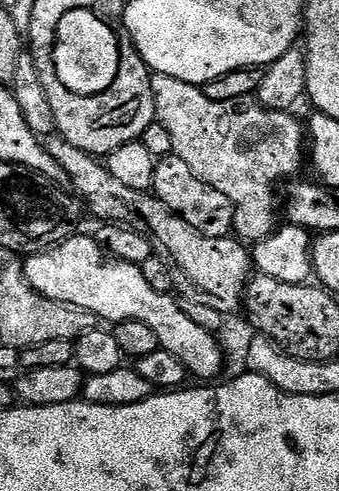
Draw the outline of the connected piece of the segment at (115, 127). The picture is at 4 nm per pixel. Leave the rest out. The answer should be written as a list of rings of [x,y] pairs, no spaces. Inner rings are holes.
[[[136,47],[133,51],[124,51],[124,63],[120,69],[122,71],[116,85],[106,85],[104,89],[98,89],[98,93],[90,93],[90,97],[70,97],[56,79],[42,79],[46,97],[50,97],[50,106],[54,109],[59,138],[97,157],[107,157],[114,149],[139,140],[141,133],[156,117],[152,75]]]

